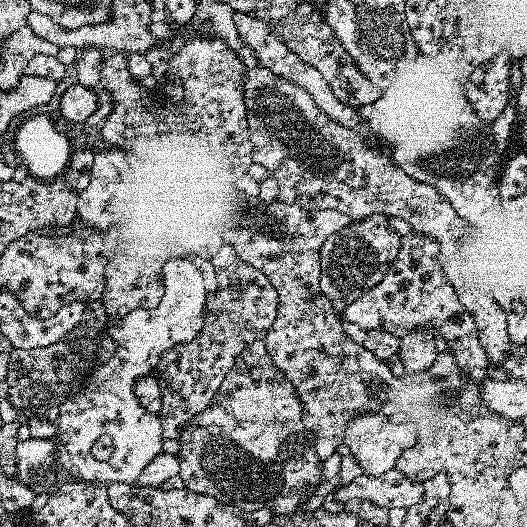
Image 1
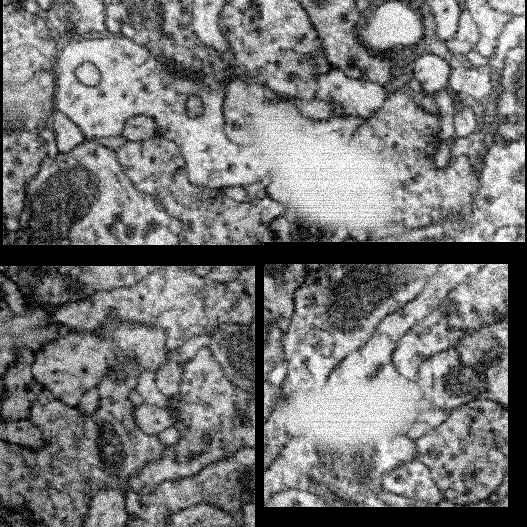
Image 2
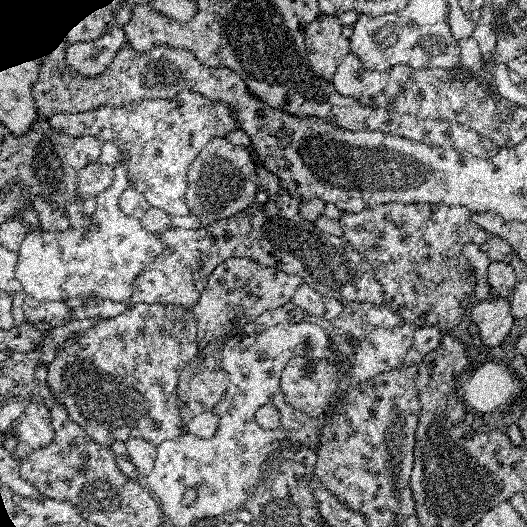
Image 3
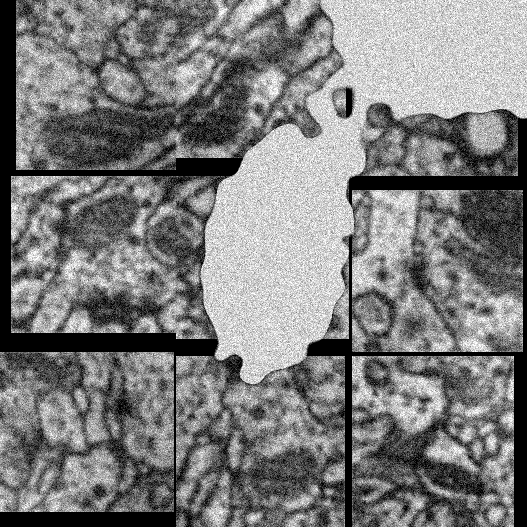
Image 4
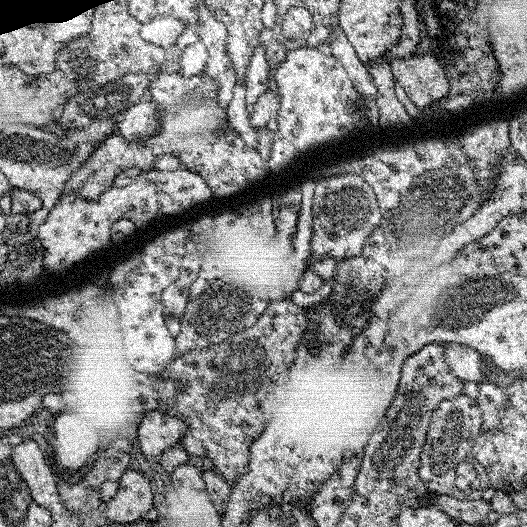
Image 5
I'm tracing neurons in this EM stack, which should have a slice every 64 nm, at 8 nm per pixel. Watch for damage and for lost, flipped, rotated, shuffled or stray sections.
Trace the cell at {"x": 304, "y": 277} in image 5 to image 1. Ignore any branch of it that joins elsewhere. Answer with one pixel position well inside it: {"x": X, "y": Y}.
{"x": 269, "y": 188}

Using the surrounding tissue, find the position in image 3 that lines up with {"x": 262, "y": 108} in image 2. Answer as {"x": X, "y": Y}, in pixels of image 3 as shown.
{"x": 327, "y": 384}

